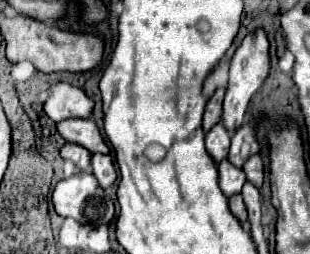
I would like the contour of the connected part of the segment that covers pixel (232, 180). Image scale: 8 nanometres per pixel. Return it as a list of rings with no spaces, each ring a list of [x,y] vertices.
[[[223,159],[217,167],[219,167],[219,187],[221,187],[221,191],[227,197],[239,193],[243,183],[245,183],[245,171],[231,165],[227,159]]]

